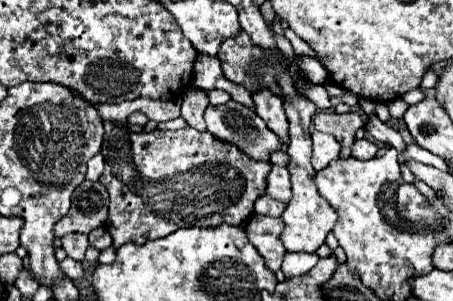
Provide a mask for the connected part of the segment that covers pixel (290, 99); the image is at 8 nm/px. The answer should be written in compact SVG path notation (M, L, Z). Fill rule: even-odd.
M275 64L277 70L277 82L279 86L285 90L285 112L289 118L289 146L287 146L287 154L291 156L291 164L289 164L289 172L291 172L291 182L293 182L293 198L287 204L287 210L283 212L283 222L285 222L285 230L281 234L281 242L285 246L287 252L317 252L317 248L325 242L327 234L333 230L335 222L337 222L337 212L329 206L329 202L319 194L315 182L313 182L313 166L311 166L311 134L309 134L309 126L311 120L317 112L317 106L307 100L301 98L293 86L291 76L285 72L285 68L281 64Z

